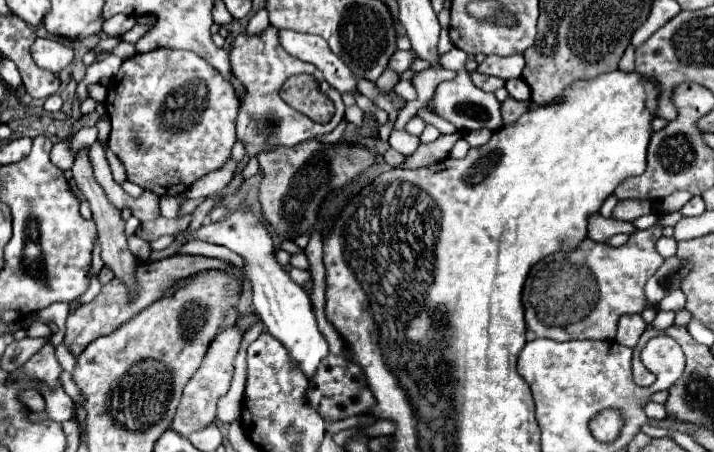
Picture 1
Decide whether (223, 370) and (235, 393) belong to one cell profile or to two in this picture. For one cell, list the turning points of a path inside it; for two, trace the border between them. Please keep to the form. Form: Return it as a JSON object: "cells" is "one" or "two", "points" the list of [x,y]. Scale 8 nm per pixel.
{"cells":"two","points":[[217,419],[217,404],[220,398],[226,396],[227,392],[230,389],[232,377],[234,376],[234,361],[237,357],[237,352],[241,347]]}

